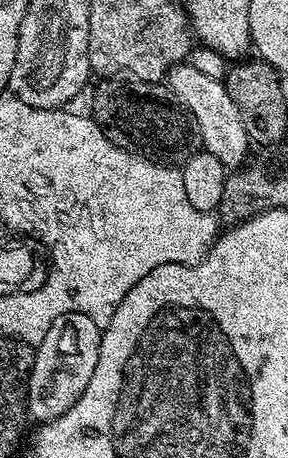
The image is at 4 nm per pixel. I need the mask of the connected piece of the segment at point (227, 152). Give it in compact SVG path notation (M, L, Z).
M186 61L169 70L167 86L176 95L182 108L193 116L199 143L204 150L219 157L219 161L223 161L227 169L240 168L250 158L248 155L251 140L245 131L243 117L222 80L207 77L207 73L199 73L199 69L195 69L192 62Z

